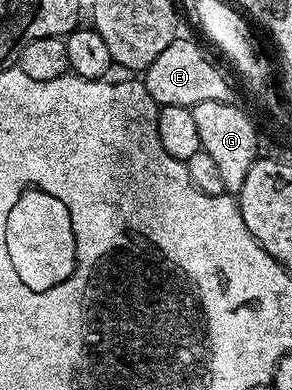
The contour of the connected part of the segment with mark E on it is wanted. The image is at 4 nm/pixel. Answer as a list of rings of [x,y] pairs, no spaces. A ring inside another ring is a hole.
[[[174,39],[166,50],[142,72],[144,89],[154,98],[158,106],[186,106],[193,108],[198,102],[231,101],[232,88],[226,77],[220,73],[220,68],[192,40]]]

